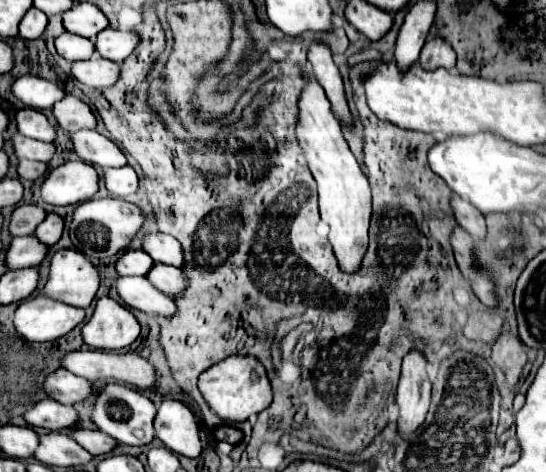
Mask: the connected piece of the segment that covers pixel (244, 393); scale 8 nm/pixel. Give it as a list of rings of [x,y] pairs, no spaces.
[[[228,357],[226,361],[212,365],[204,373],[200,373],[198,389],[204,401],[208,403],[208,407],[224,423],[246,421],[252,415],[258,415],[262,409],[266,409],[272,403],[272,391],[266,379],[266,371],[254,357]]]

